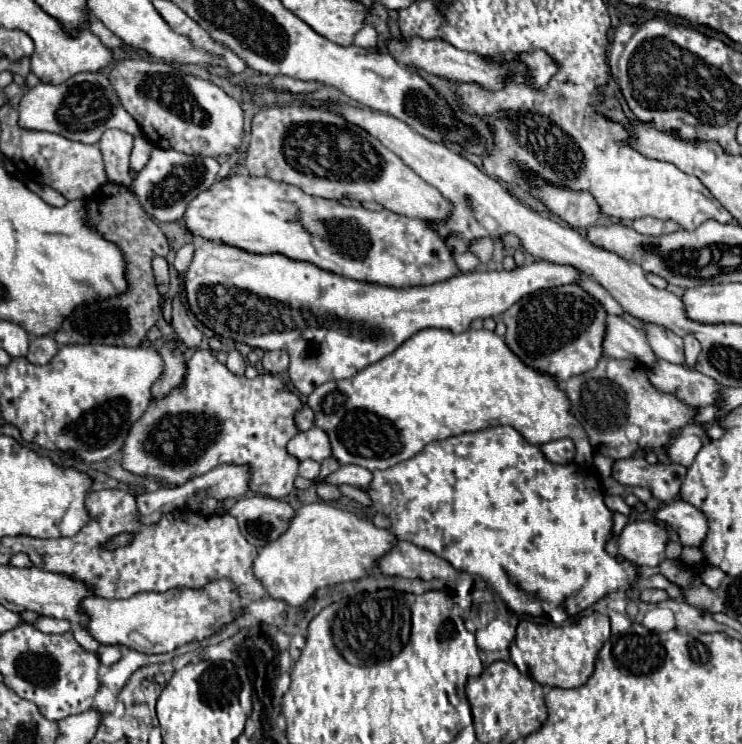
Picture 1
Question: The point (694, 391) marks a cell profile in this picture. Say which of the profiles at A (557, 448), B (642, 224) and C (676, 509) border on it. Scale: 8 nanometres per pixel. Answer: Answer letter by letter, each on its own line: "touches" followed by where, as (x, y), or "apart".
A: apart
B: apart
C: apart

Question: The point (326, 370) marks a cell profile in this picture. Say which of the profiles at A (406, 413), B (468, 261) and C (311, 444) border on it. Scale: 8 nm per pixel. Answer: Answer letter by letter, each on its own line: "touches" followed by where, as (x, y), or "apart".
A: touches (388, 354)
B: touches (469, 271)
C: apart

